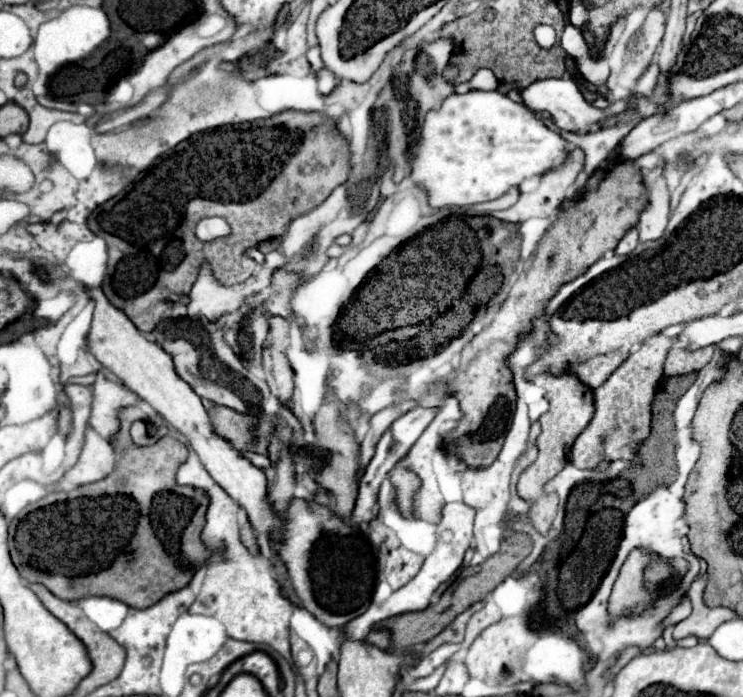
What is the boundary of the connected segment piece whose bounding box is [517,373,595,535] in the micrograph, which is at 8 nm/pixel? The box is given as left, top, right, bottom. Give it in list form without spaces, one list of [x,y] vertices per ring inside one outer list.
[[[565,373],[561,377],[549,377],[545,383],[547,389],[547,399],[551,403],[549,413],[545,413],[541,417],[541,425],[543,431],[537,439],[537,447],[539,447],[539,457],[537,461],[523,473],[523,477],[519,479],[519,495],[523,499],[533,501],[533,509],[529,513],[533,527],[541,533],[547,535],[555,517],[555,509],[557,509],[557,495],[549,495],[545,493],[545,485],[571,461],[571,445],[575,443],[575,437],[579,437],[579,433],[583,433],[583,429],[587,429],[593,413],[595,413],[595,403],[593,403],[593,389],[587,387],[585,383],[581,383],[575,375]]]

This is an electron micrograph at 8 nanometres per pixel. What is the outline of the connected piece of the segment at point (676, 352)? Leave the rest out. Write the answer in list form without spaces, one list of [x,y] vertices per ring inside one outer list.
[[[703,347],[697,351],[687,351],[687,349],[671,349],[667,353],[665,359],[665,367],[663,367],[663,379],[678,375],[685,375],[691,371],[699,371],[701,367],[705,367],[711,357],[713,357],[715,347]]]

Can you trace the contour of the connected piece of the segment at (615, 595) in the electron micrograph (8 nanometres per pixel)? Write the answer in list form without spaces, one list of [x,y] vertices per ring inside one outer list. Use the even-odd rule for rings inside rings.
[[[637,549],[625,561],[621,575],[615,581],[613,593],[609,597],[607,611],[609,611],[611,619],[639,615],[647,609],[649,593],[643,587],[643,571],[649,563],[649,557],[655,557],[655,555],[647,555]]]

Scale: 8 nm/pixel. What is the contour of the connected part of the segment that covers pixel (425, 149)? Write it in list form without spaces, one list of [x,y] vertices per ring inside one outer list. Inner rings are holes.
[[[469,91],[465,95],[453,93],[443,101],[439,111],[431,111],[425,117],[421,139],[415,147],[415,157],[411,163],[411,179],[427,189],[431,207],[463,207],[497,199],[511,187],[519,187],[521,181],[543,175],[553,167],[563,165],[567,159],[569,149],[561,133],[549,129],[525,105],[511,101],[499,91]]]

